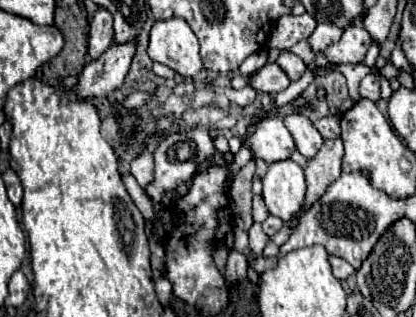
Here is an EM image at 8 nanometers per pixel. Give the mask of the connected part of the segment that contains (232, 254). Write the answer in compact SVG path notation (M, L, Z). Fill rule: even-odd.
M237 249L229 251L225 275L227 275L229 283L239 281L239 279L243 279L247 275L247 257L245 257L245 253L239 253Z

